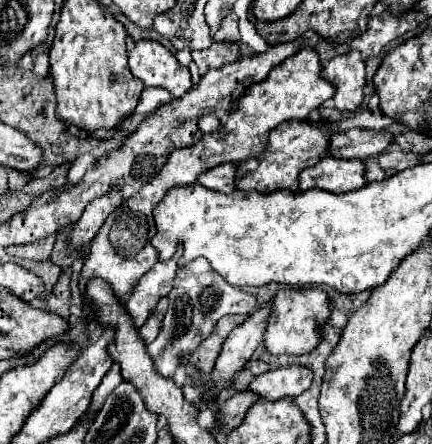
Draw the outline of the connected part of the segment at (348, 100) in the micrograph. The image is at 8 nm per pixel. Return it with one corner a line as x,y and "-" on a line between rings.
357,51
331,59
323,67
321,75
335,87
335,109
355,111
361,105
365,87
365,61

